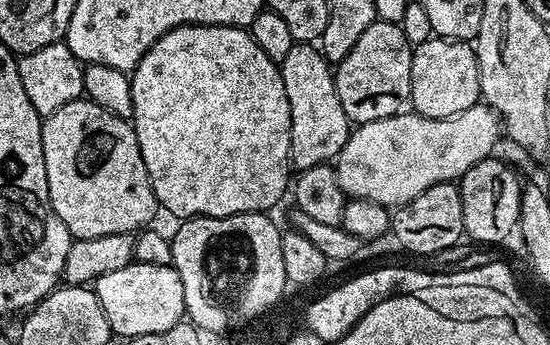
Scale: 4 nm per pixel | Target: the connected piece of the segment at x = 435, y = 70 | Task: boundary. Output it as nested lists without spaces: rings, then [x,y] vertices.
[[[434,37],[416,44],[411,61],[411,107],[416,114],[432,119],[451,117],[471,109],[481,99],[477,52],[460,39]]]

